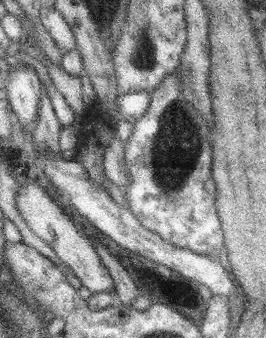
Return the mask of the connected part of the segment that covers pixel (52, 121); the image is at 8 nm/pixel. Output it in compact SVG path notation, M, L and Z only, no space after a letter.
M42 92L42 108L40 118L36 122L36 129L33 133L33 142L40 149L50 149L53 153L60 153L61 131L63 125L53 108L50 95L47 92Z

